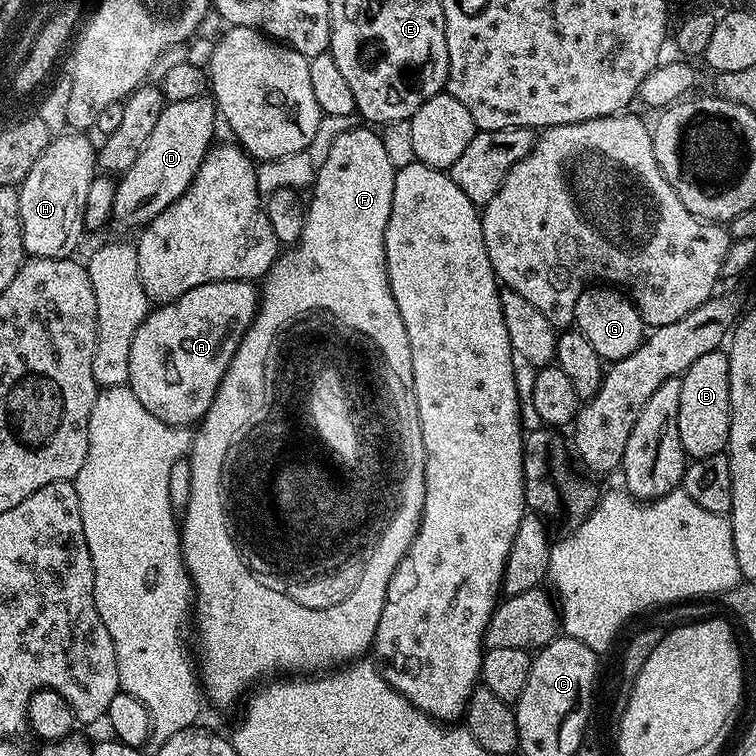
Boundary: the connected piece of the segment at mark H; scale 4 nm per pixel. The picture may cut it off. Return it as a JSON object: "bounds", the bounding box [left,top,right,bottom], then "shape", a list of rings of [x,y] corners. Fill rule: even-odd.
{"bounds":[18,130,98,258],"shape":[[[80,130],[65,131],[65,136],[49,139],[44,153],[34,162],[30,174],[18,186],[20,193],[20,221],[22,222],[22,242],[24,251],[29,257],[38,258],[68,258],[80,244],[80,239],[86,236],[84,215],[86,214],[86,197],[90,190],[90,182],[98,174],[96,167],[97,145],[87,140]]]}

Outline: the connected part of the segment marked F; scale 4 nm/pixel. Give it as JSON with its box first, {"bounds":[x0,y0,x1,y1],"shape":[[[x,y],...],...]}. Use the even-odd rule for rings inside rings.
{"bounds":[178,126,424,708],"shape":[[[357,126],[346,130],[346,134],[338,134],[338,138],[334,138],[334,146],[330,146],[330,154],[326,154],[326,162],[315,169],[315,180],[310,187],[312,201],[309,204],[307,201],[306,204],[302,234],[295,244],[281,251],[267,276],[263,277],[258,288],[256,316],[246,330],[214,394],[214,402],[210,402],[210,410],[206,410],[204,419],[199,421],[192,438],[186,468],[193,477],[193,486],[186,493],[188,505],[184,508],[184,520],[182,516],[178,524],[180,549],[194,589],[194,628],[196,624],[196,632],[200,635],[198,675],[202,692],[220,708],[228,708],[240,695],[243,697],[257,683],[255,680],[259,676],[272,678],[277,674],[320,674],[333,666],[363,657],[367,653],[364,651],[367,648],[369,651],[376,639],[378,618],[382,618],[382,606],[388,600],[388,583],[392,571],[400,565],[401,558],[408,552],[416,531],[420,529],[420,515],[424,509],[424,485],[416,482],[412,487],[409,508],[400,512],[396,523],[389,528],[389,537],[385,537],[380,548],[376,549],[376,555],[372,556],[371,564],[367,566],[365,578],[357,582],[354,594],[350,594],[346,602],[338,602],[335,608],[304,608],[294,598],[278,594],[278,590],[270,590],[270,586],[262,583],[249,570],[244,555],[240,553],[237,537],[231,536],[228,527],[225,527],[223,494],[220,492],[220,460],[224,460],[224,448],[228,448],[232,432],[236,432],[236,428],[240,428],[240,424],[244,424],[244,420],[252,416],[252,408],[260,404],[260,392],[264,392],[264,367],[260,364],[265,361],[266,346],[275,343],[276,328],[289,316],[295,316],[300,309],[314,306],[329,309],[335,316],[347,320],[348,324],[368,332],[368,335],[384,344],[384,352],[388,352],[388,360],[392,360],[396,376],[401,376],[401,380],[412,377],[410,338],[406,338],[406,326],[402,322],[402,314],[398,314],[398,302],[394,302],[394,294],[390,290],[384,249],[397,165],[392,164],[392,156],[388,153],[383,138],[376,132],[379,131],[368,126]]]}

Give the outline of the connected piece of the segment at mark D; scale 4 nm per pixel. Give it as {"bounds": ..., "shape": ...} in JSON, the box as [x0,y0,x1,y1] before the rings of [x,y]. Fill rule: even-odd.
{"bounds":[112,95,218,226],"shape":[[[207,95],[190,98],[186,102],[165,103],[150,139],[146,146],[142,146],[142,154],[138,154],[134,166],[116,180],[112,220],[137,226],[149,224],[184,195],[198,174],[208,149],[213,147],[216,120],[218,124],[218,109]]]}

